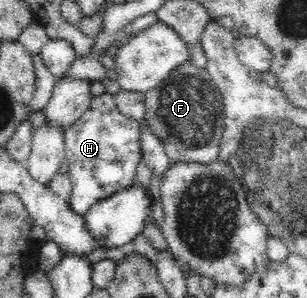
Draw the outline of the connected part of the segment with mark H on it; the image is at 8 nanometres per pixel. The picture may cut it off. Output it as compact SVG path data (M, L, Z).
M113 94L94 96L90 107L65 131L64 137L65 158L73 185L68 203L75 215L84 216L96 202L137 183L136 170L143 158L140 122L127 118L117 108Z

